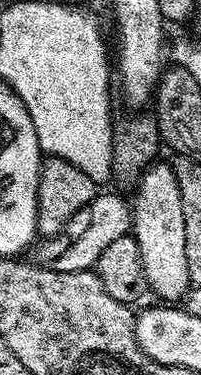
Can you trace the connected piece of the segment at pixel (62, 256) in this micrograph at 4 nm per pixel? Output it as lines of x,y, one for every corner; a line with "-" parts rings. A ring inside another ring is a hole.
96,192
95,198
55,237
48,237
40,240
38,264
45,265
57,271
85,271
94,270
97,259
105,247
111,246
113,242
131,233
131,206
128,198
118,197
115,193

